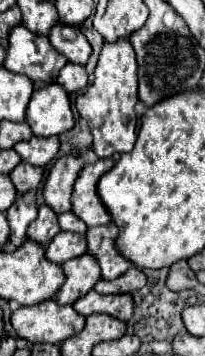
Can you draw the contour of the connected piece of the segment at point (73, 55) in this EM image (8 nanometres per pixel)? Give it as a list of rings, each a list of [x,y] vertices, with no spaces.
[[[55,24],[51,28],[51,32],[49,32],[49,40],[51,40],[53,48],[57,52],[61,52],[69,62],[85,66],[87,60],[89,60],[89,56],[91,56],[91,44],[89,44],[89,40],[83,36],[81,30],[77,30],[75,40],[65,40],[61,36],[61,28],[63,28],[63,24]]]

